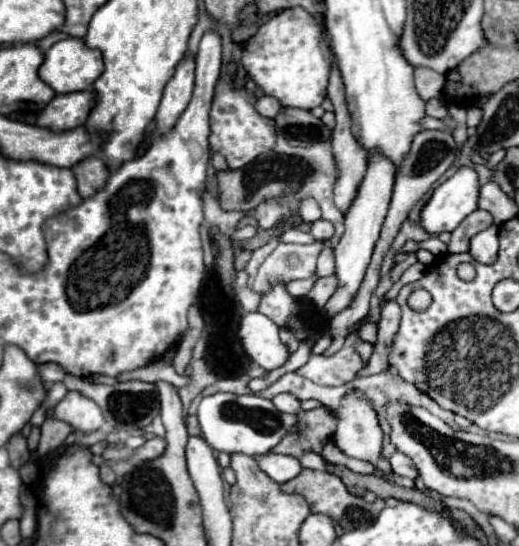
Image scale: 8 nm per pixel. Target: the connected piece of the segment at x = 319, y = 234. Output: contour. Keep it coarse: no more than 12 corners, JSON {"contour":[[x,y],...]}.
{"contour":[[327,220],[311,224],[315,240],[327,240],[333,236],[333,224]]}

